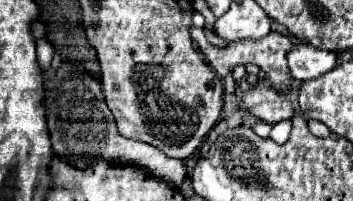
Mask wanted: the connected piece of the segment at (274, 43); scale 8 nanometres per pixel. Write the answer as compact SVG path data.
M193 26L193 28L191 28L191 38L193 38L193 42L195 42L197 46L201 46L201 52L205 52L207 62L215 68L215 72L221 74L221 78L225 78L227 74L231 74L235 66L253 62L253 64L257 64L257 66L261 68L261 72L265 72L265 74L271 78L271 84L275 84L275 90L279 90L279 92L283 92L283 94L289 94L289 92L291 92L293 80L291 80L291 72L287 70L287 52L291 50L293 42L291 42L289 36L279 34L279 32L271 32L271 34L267 34L265 38L259 40L237 40L237 42L228 43L227 46L223 46L223 48L217 48L217 46L213 46L213 44L207 42L203 28Z

